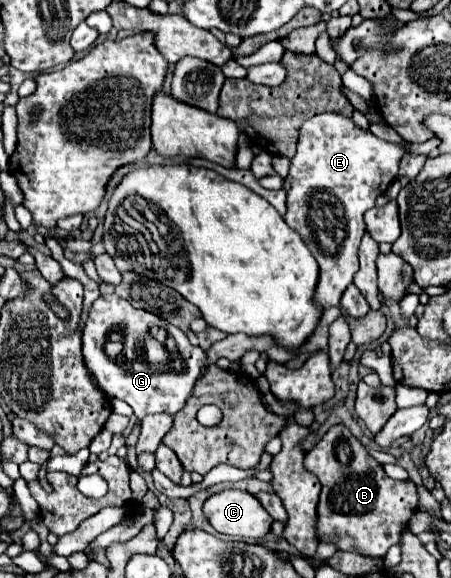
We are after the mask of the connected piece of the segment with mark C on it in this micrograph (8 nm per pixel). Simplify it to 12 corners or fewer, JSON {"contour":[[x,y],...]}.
{"contour":[[242,489],[210,495],[202,511],[218,533],[260,539],[272,517]]}

